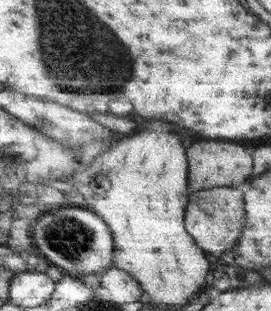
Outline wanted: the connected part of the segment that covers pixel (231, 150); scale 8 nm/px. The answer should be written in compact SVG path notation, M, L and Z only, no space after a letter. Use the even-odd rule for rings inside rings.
M228 141L195 142L187 147L189 159L189 186L193 192L204 189L232 187L244 189L254 177L255 159L244 145Z

